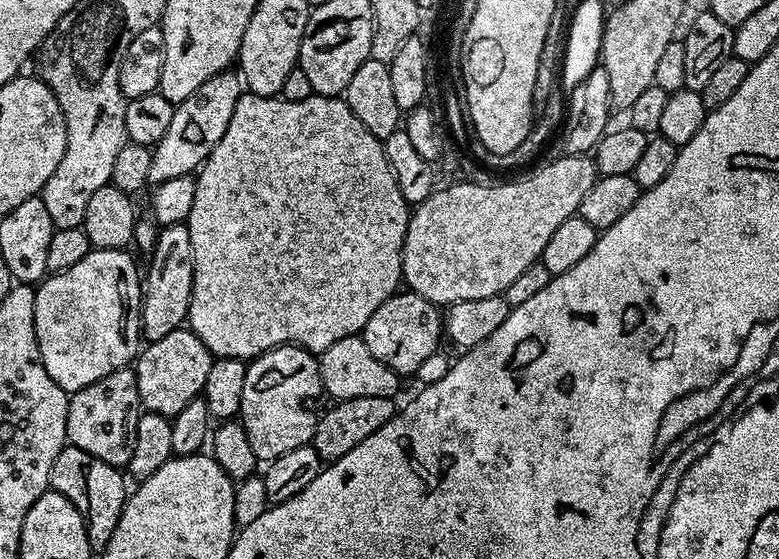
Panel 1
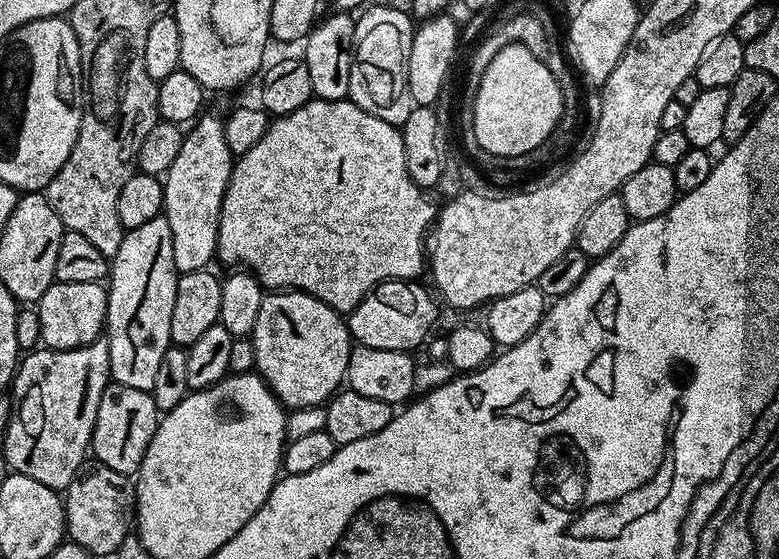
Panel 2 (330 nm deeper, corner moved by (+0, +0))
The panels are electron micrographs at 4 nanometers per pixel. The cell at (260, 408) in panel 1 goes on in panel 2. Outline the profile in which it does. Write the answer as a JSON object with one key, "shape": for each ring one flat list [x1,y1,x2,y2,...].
{"shape":[[276,290,265,295,251,334,255,371,285,409,318,408,341,391,354,347,345,317,305,292]]}

